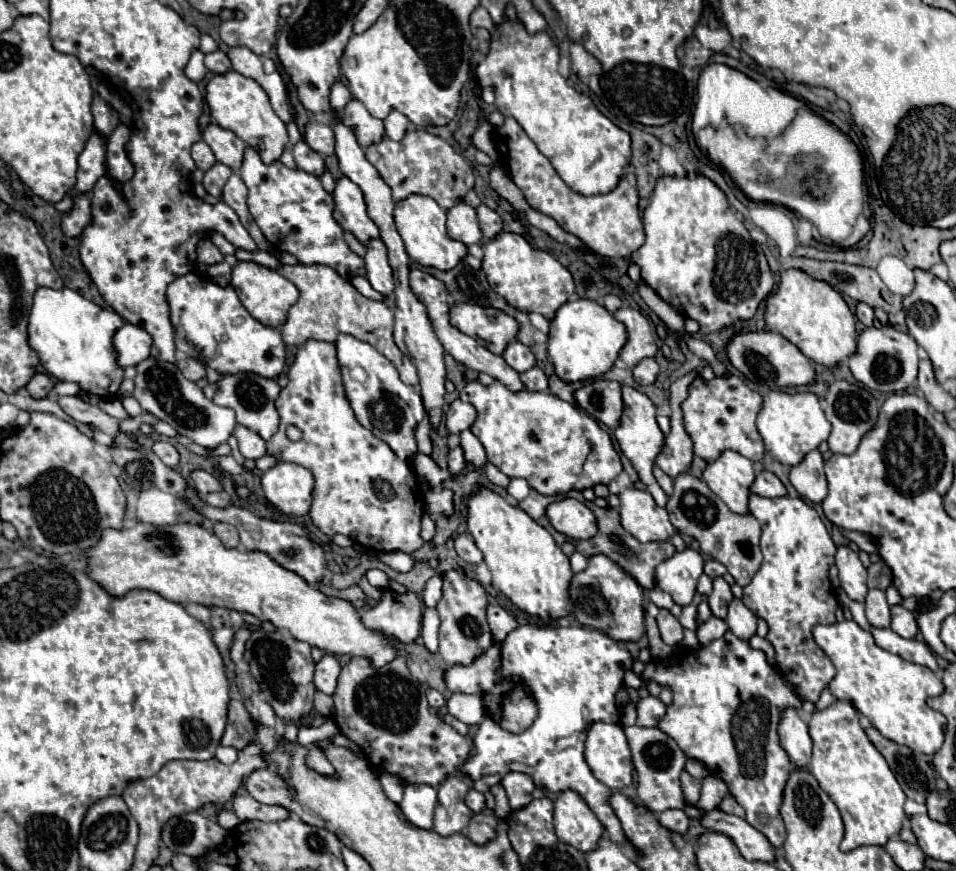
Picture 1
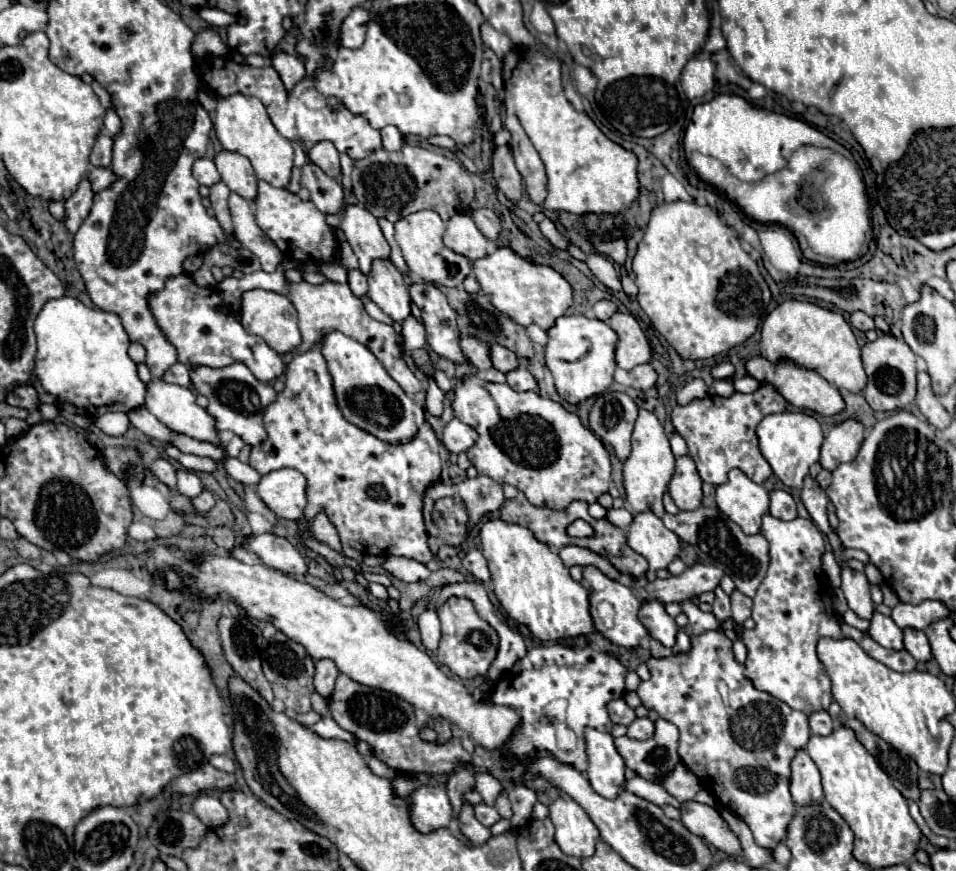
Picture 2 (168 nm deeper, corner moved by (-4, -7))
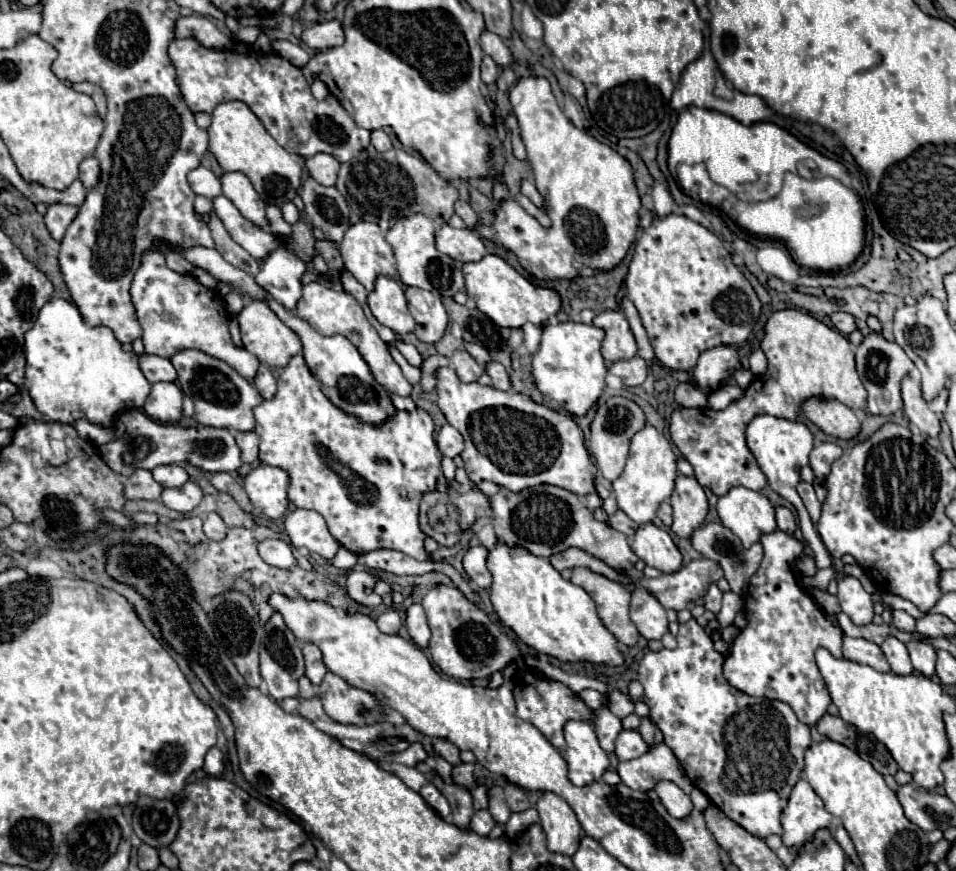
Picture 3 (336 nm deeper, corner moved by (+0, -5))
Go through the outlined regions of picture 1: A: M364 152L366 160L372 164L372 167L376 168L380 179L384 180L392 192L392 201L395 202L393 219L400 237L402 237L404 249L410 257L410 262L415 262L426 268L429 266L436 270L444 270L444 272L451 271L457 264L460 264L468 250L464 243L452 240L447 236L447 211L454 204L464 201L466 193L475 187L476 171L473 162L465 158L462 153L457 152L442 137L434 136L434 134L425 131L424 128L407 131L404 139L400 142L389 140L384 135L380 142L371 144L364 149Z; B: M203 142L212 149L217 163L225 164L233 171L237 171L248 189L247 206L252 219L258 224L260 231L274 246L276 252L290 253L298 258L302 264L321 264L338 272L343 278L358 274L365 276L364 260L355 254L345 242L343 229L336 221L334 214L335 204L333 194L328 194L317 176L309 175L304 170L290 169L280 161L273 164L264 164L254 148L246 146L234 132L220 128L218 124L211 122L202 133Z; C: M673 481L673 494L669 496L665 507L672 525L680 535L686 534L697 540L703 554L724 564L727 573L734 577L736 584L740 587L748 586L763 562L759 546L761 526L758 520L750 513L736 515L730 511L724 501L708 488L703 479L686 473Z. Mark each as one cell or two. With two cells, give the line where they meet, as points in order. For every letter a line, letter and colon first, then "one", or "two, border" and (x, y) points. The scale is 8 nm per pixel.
A: two, border (395, 203), (405, 199), (410, 194), (428, 195), (443, 209), (447, 210)
B: two, border (246, 146), (241, 165), (236, 170)
C: one

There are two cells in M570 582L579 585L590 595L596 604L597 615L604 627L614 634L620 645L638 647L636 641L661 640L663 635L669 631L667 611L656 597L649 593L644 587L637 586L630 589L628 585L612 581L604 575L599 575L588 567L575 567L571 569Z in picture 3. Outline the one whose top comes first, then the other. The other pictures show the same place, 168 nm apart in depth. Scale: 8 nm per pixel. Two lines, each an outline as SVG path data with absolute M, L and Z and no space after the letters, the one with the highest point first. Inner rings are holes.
M584 566L571 569L569 581L590 595L600 621L614 634L620 645L638 647L636 641L641 639L629 617L631 589L628 585L612 581Z
M637 586L631 589L629 617L638 629L640 639L661 640L669 631L666 613L662 604L644 587Z

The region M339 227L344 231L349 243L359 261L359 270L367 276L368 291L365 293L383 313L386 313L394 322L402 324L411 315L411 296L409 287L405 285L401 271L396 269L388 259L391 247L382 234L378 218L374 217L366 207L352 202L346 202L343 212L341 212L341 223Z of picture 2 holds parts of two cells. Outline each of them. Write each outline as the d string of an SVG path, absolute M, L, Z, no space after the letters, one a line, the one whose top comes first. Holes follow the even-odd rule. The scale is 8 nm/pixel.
M346 202L341 212L339 227L344 231L349 243L359 261L359 270L368 276L373 261L389 259L391 247L382 234L378 218L374 217L366 207L352 202Z
M388 259L373 261L365 295L394 322L402 324L411 315L411 296L401 271L396 268Z

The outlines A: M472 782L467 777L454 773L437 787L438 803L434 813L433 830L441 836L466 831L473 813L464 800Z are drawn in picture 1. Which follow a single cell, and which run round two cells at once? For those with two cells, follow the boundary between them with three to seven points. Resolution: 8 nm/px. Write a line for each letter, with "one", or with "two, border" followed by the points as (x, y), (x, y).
A: one

